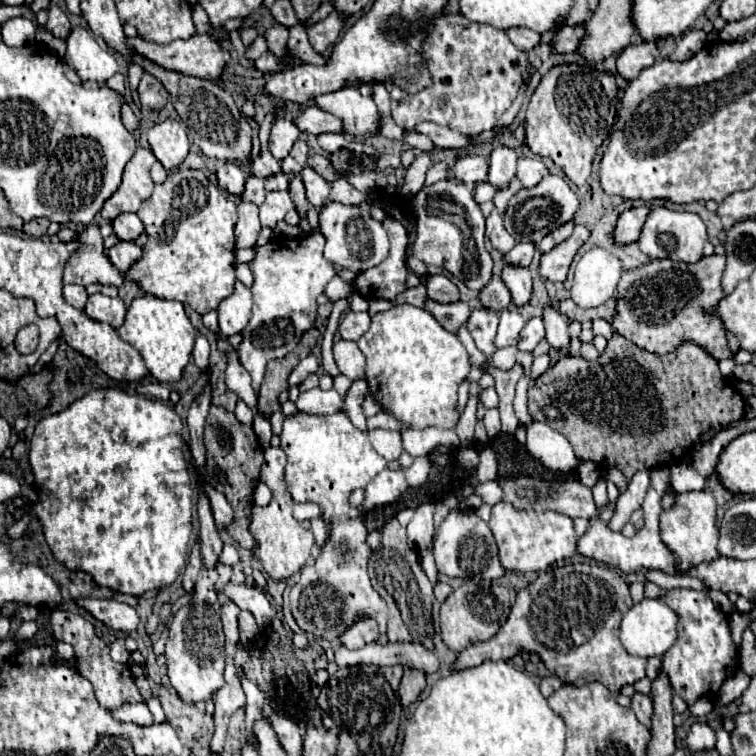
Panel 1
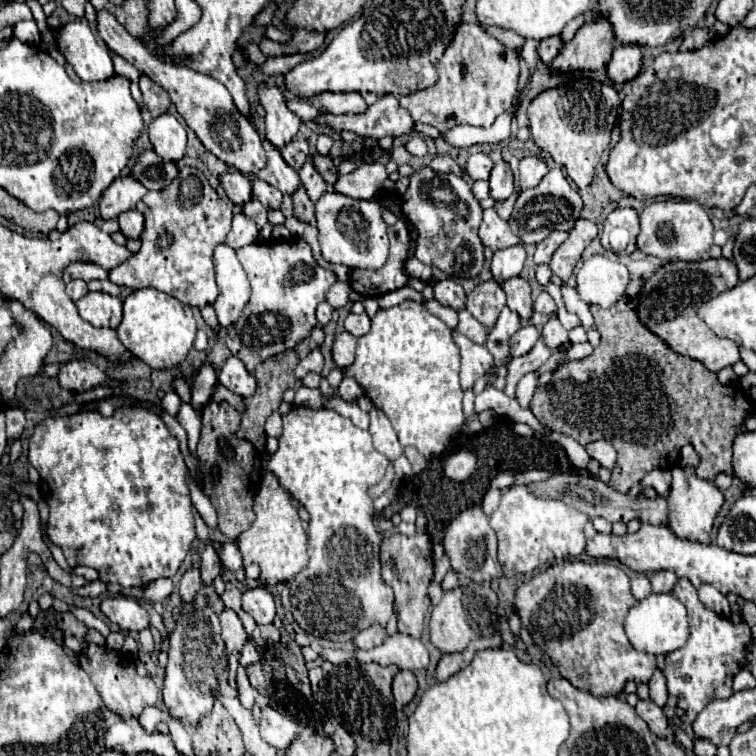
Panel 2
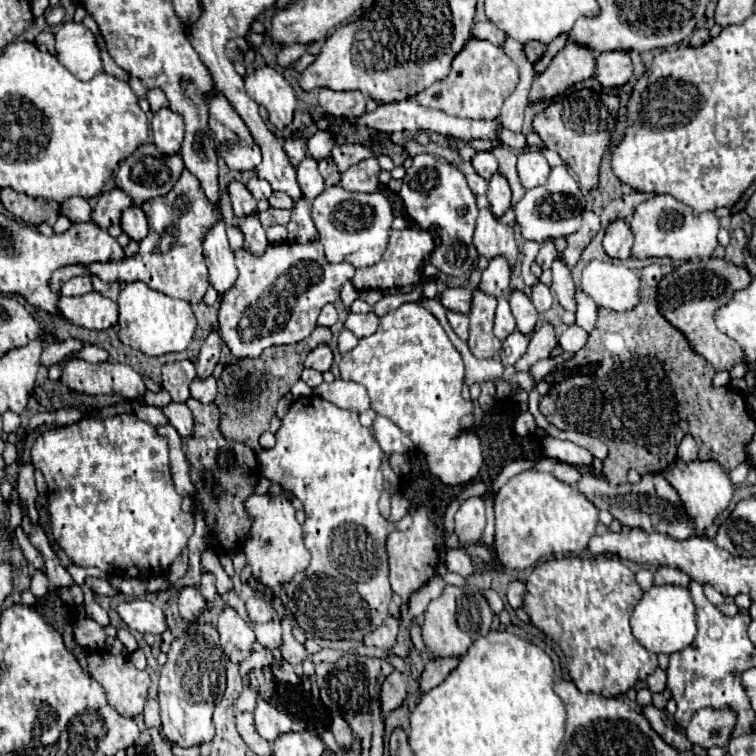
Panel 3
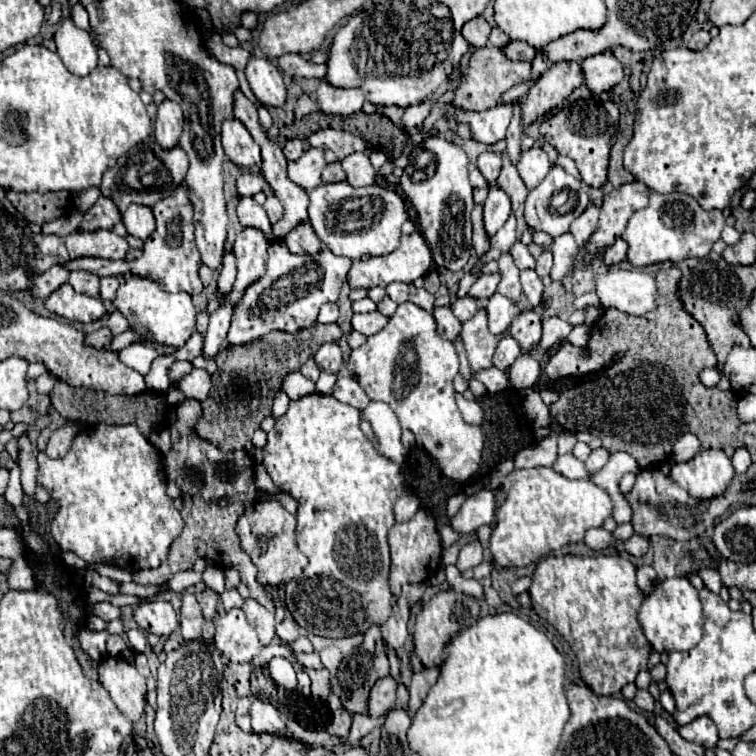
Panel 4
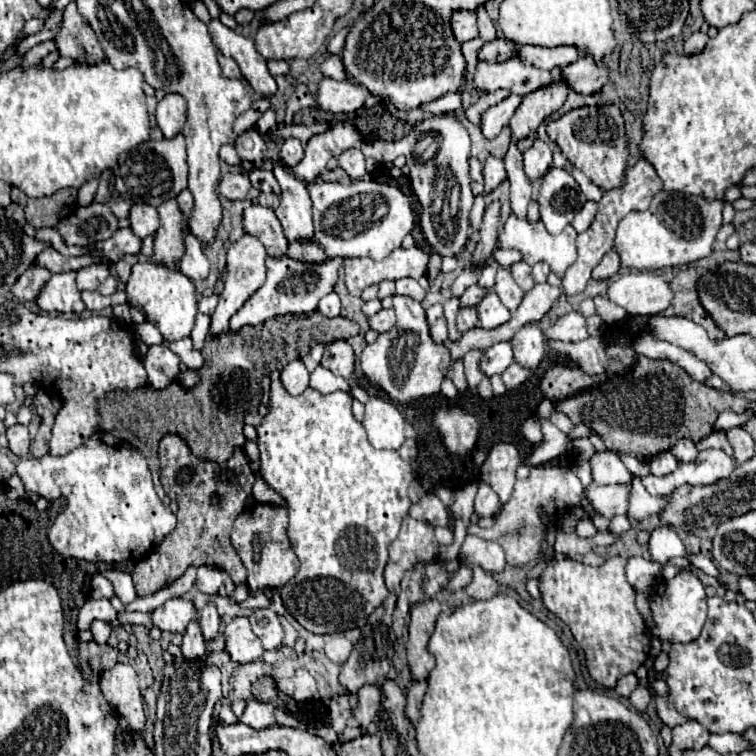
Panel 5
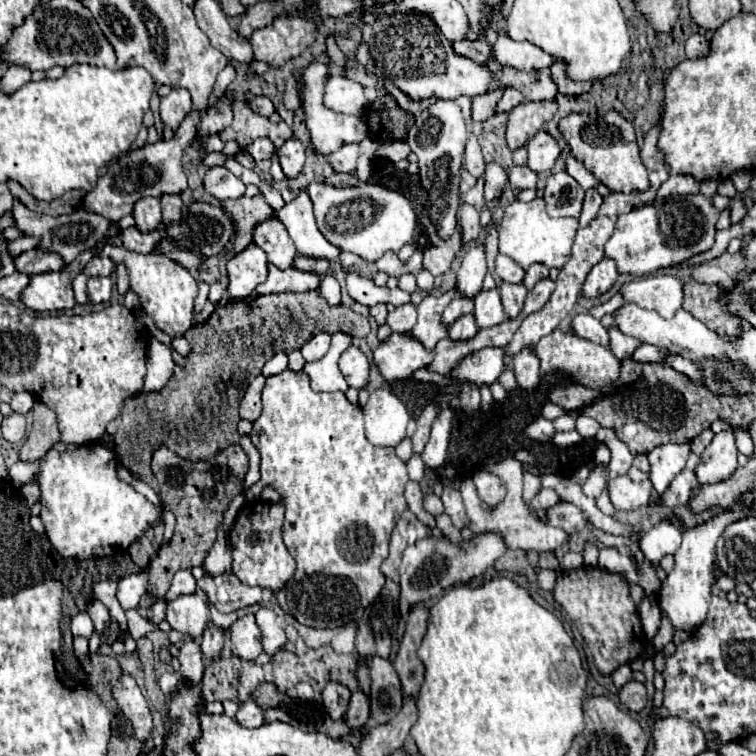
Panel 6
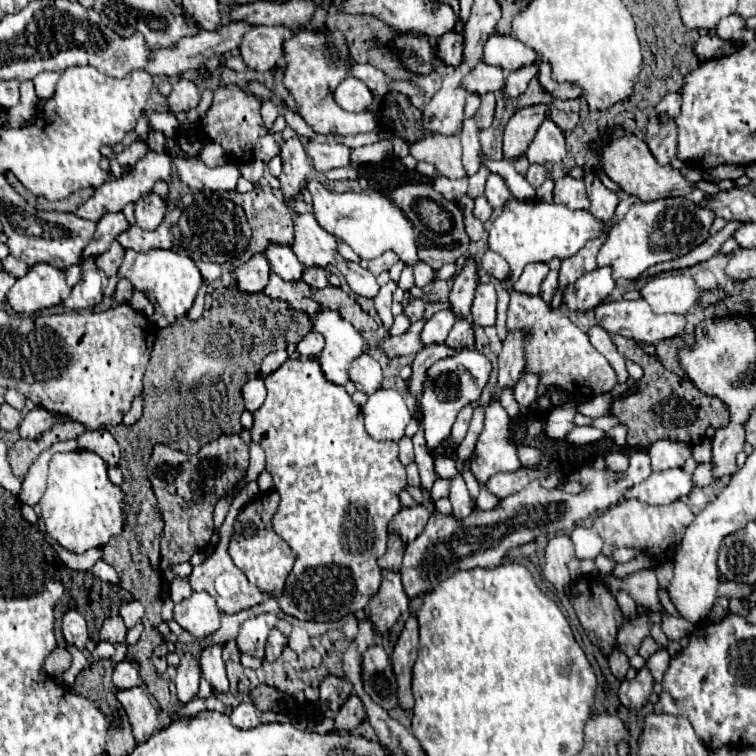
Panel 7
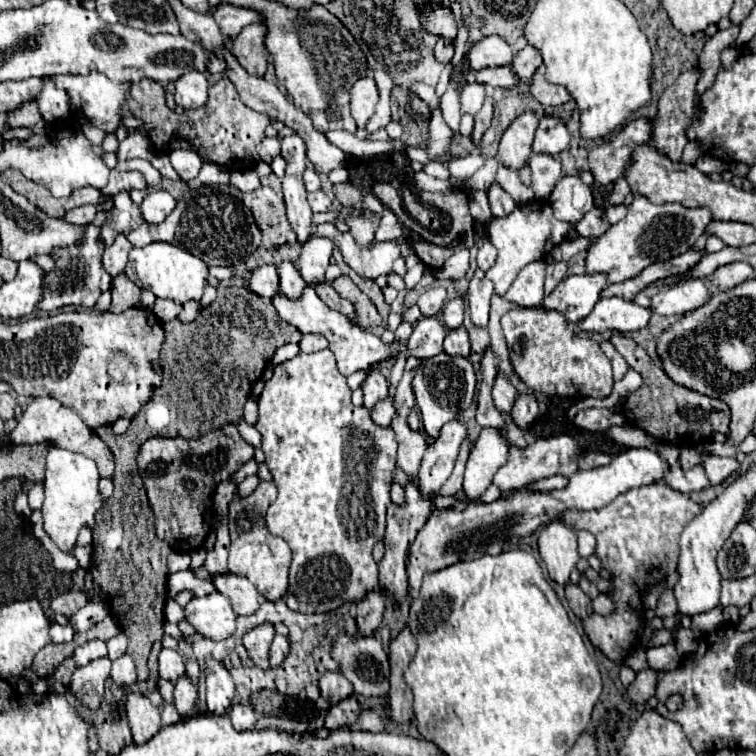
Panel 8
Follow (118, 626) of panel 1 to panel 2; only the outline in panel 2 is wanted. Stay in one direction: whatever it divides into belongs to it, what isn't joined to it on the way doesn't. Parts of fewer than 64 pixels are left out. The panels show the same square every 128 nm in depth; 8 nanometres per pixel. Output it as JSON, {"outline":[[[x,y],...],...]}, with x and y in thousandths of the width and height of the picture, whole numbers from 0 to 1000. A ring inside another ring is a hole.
{"outline":[[[148,788],[132,796],[132,810],[164,836],[185,836],[196,831],[196,810],[183,799],[180,791]]]}

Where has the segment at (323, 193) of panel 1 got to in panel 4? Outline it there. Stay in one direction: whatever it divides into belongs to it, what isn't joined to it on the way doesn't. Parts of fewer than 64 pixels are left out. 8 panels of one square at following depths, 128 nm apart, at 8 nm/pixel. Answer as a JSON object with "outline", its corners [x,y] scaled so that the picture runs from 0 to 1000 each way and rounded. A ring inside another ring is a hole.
{"outline":[[[423,196],[405,198],[392,214],[381,214],[381,233],[386,241],[399,246],[405,254],[413,254],[426,243],[423,228],[429,222],[429,206]]]}

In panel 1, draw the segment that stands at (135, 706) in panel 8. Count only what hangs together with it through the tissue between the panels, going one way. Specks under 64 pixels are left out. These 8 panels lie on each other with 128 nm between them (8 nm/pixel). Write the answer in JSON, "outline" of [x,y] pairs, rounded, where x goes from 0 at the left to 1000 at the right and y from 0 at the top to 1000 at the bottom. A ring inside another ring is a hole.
{"outline":[[[71,807],[69,833],[71,833],[74,847],[82,847],[82,849],[90,849],[98,854],[103,889],[119,899],[119,905],[124,907],[124,915],[127,915],[127,926],[135,937],[151,939],[151,937],[161,934],[164,929],[183,929],[185,926],[185,918],[183,918],[183,910],[177,905],[172,881],[156,878],[146,870],[146,857],[124,839],[124,828],[116,820],[111,820],[103,812],[87,810],[87,807]]]}

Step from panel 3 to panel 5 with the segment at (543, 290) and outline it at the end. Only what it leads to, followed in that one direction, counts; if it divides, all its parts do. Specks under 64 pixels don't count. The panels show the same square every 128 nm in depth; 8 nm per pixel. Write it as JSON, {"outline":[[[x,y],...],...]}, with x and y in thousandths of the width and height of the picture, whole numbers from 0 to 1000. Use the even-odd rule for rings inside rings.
{"outline":[[[683,347],[683,349],[677,349],[677,352],[675,352],[675,357],[677,357],[677,365],[680,365],[683,376],[685,376],[693,386],[698,386],[698,384],[704,384],[704,381],[706,381],[706,370],[704,370],[704,352],[698,352],[696,347]]]}

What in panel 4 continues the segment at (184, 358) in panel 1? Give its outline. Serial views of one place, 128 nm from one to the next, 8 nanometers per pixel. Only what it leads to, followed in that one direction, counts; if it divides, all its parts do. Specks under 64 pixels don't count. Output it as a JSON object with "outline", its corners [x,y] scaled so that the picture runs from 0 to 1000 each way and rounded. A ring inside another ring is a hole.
{"outline":[[[177,365],[175,370],[164,373],[164,376],[156,381],[151,405],[167,418],[172,434],[175,434],[180,442],[190,444],[193,452],[241,460],[241,458],[246,455],[246,450],[257,442],[259,410],[257,410],[254,394],[251,394],[246,386],[222,389],[222,386],[212,384],[209,373],[204,373],[204,370]],[[134,434],[127,439],[114,443],[112,455],[122,460],[138,460],[148,452],[149,443],[144,435]]]}

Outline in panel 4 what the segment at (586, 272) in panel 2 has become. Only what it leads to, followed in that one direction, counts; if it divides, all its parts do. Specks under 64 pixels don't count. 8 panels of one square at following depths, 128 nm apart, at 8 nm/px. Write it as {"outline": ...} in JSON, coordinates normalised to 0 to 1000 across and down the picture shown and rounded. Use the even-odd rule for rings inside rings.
{"outline":[[[804,354],[804,360],[786,365],[786,378],[799,407],[815,407],[839,418],[865,410],[865,368],[847,357]]]}

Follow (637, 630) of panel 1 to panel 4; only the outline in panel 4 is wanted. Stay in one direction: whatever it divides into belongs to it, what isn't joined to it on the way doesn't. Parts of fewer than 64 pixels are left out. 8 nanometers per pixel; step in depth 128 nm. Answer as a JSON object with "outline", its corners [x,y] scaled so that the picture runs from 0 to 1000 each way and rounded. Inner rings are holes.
{"outline":[[[884,765],[873,770],[860,786],[852,788],[852,796],[844,807],[844,823],[854,847],[868,862],[902,862],[918,857],[929,844],[931,825],[921,778],[910,770],[910,765]]]}

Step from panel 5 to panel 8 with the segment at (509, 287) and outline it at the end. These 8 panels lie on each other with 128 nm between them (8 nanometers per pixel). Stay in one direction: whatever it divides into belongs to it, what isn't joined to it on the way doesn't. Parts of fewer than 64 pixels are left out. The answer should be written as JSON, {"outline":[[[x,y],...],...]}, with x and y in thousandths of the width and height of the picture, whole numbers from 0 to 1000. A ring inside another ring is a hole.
{"outline":[[[680,407],[664,418],[664,437],[672,452],[675,476],[683,495],[720,524],[746,526],[799,526],[810,519],[810,481],[794,463],[791,452],[767,447],[749,429],[749,421],[735,410]]]}

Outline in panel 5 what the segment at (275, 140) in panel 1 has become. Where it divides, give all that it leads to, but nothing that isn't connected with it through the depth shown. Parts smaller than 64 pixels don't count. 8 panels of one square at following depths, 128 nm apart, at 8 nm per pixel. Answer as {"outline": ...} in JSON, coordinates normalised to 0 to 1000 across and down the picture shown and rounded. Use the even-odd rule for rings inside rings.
{"outline":[[[278,26],[275,42],[278,42],[286,63],[291,63],[296,74],[304,74],[315,82],[320,101],[328,106],[328,111],[333,114],[333,119],[339,124],[357,130],[368,122],[368,111],[365,111],[362,101],[354,95],[354,85],[341,71],[333,53],[299,37],[291,26]]]}

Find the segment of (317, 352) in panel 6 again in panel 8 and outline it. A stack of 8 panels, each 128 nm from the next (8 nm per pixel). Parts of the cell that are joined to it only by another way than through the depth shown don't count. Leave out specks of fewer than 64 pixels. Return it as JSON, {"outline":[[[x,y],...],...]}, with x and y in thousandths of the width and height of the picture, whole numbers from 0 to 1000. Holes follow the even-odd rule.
{"outline":[[[402,442],[397,450],[397,463],[399,466],[421,466],[434,458],[434,450],[423,442]]]}

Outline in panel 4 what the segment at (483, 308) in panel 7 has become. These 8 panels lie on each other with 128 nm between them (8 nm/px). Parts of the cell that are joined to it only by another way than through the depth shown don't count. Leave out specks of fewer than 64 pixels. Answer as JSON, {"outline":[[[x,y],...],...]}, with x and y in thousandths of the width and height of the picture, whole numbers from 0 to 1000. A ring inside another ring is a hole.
{"outline":[[[653,389],[651,394],[646,394],[640,405],[648,423],[648,439],[653,439],[653,444],[669,442],[677,429],[677,421],[688,413],[688,407],[664,389]]]}

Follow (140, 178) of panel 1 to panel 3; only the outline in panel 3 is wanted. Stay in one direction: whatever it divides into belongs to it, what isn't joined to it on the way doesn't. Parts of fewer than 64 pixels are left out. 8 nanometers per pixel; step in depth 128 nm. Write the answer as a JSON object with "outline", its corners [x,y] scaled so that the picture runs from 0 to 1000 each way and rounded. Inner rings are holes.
{"outline":[[[148,249],[130,259],[130,267],[122,278],[122,291],[132,302],[143,302],[159,294],[159,286],[167,275],[175,272],[175,259],[167,257],[161,249]]]}

